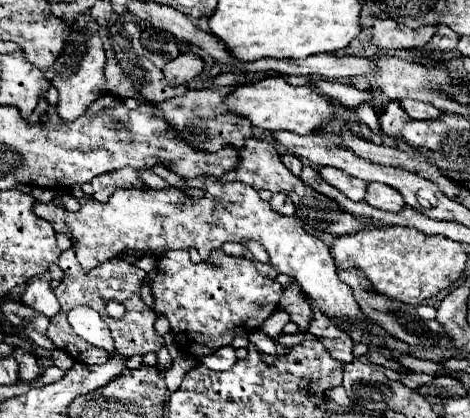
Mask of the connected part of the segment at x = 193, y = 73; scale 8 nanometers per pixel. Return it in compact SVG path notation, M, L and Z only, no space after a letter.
M188 52L188 54L180 54L178 58L170 60L162 72L164 72L164 78L168 80L170 86L182 86L182 84L188 84L192 78L196 78L200 72L204 70L204 62Z

